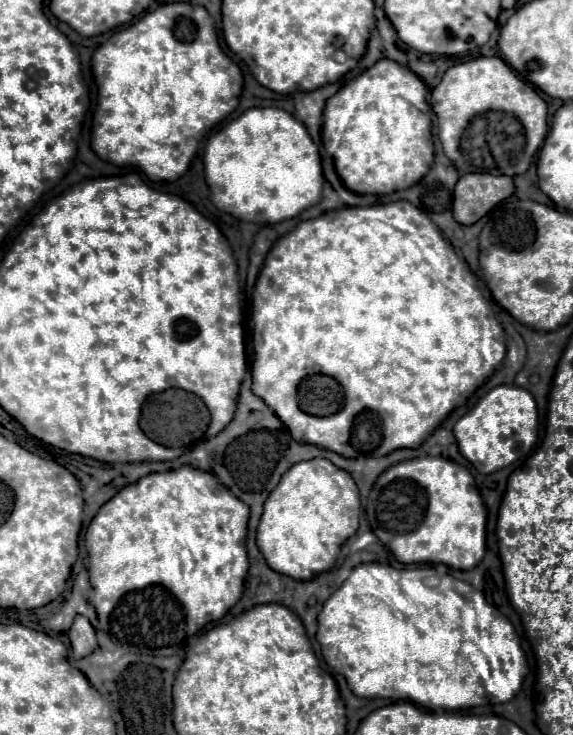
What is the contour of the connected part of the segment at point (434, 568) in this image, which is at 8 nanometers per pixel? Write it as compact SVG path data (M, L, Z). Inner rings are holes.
M378 562L363 563L353 569L353 573L347 577L347 581L325 601L321 613L319 613L319 629L317 629L317 641L321 645L321 653L331 669L341 673L349 689L359 697L383 697L383 699L401 699L411 701L425 709L445 709L455 711L461 707L475 707L475 705L489 705L489 703L505 703L513 699L513 695L522 687L525 676L529 672L526 662L526 653L521 647L521 639L517 635L509 619L499 613L493 605L489 605L481 591L471 587L465 581L455 579L448 571L443 569L443 564L416 565L411 569L404 567L395 569L391 565Z

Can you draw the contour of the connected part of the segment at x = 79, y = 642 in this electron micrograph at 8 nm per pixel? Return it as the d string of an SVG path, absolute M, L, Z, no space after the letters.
M77 615L75 617L75 621L71 625L71 631L67 635L69 635L71 647L73 647L73 657L75 659L87 657L97 647L95 631L93 631L89 619L83 617L83 615Z

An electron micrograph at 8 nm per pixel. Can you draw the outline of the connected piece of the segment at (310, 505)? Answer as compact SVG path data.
M319 457L295 463L267 497L257 545L273 571L293 579L313 579L335 565L341 545L359 527L359 511L359 489L347 471Z

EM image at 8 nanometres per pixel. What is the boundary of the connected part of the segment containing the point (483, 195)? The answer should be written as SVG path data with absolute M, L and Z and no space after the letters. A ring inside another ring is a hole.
M467 173L457 181L453 215L461 225L473 225L487 215L499 201L513 193L513 179L507 175Z

